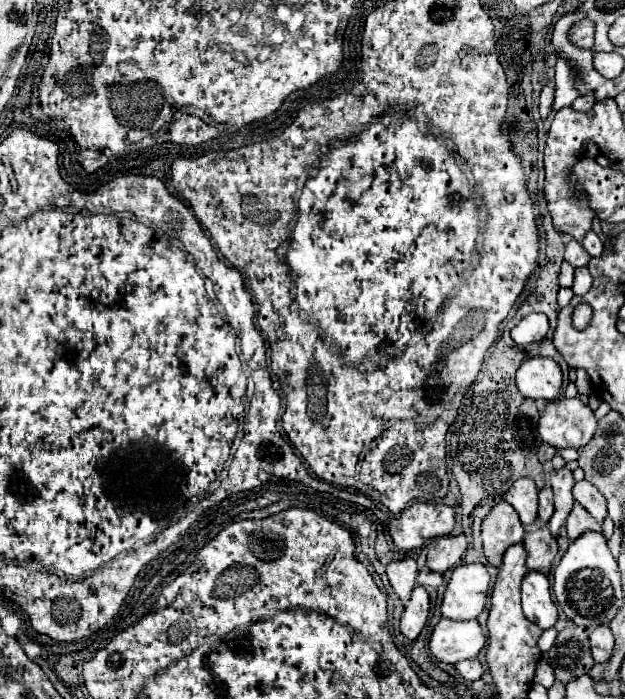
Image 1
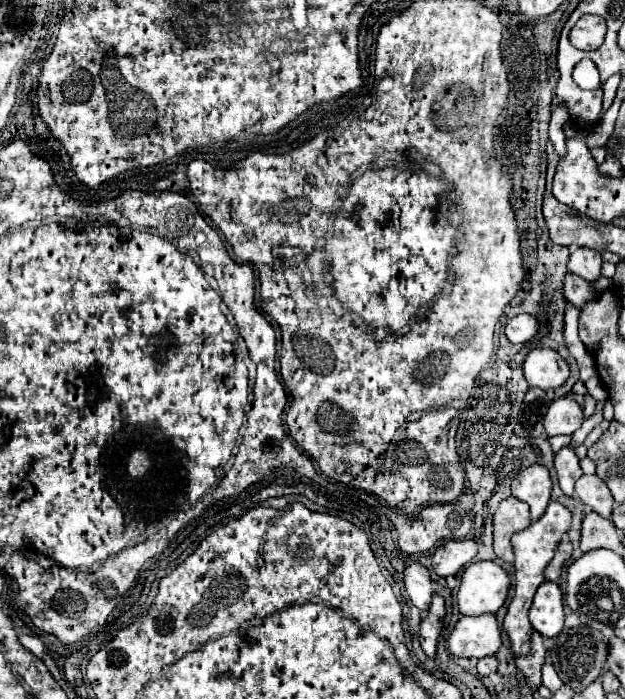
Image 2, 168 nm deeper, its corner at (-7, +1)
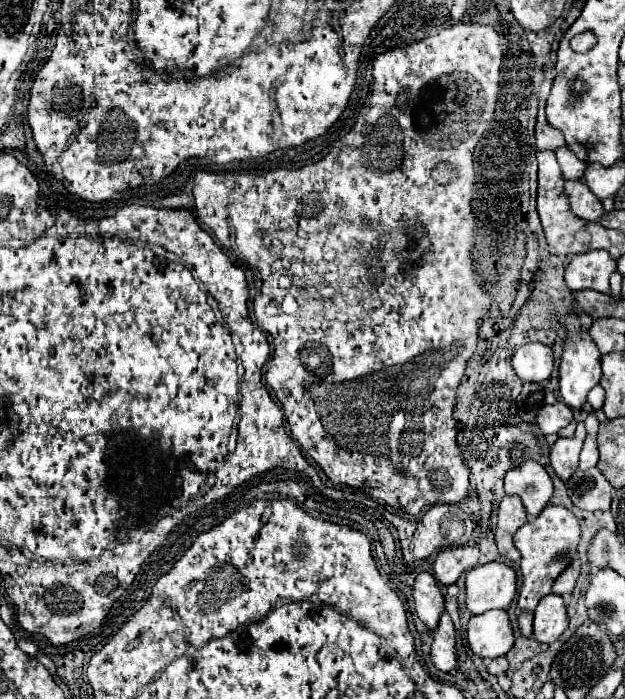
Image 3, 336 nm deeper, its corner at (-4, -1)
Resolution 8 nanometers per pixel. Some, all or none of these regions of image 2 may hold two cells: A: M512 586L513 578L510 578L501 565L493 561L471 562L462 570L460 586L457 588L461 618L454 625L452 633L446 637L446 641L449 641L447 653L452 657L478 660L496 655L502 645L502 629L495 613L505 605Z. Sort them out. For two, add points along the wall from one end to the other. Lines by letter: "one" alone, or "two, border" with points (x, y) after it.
A: two, border (494, 614), (486, 612), (478, 615), (461, 616)

